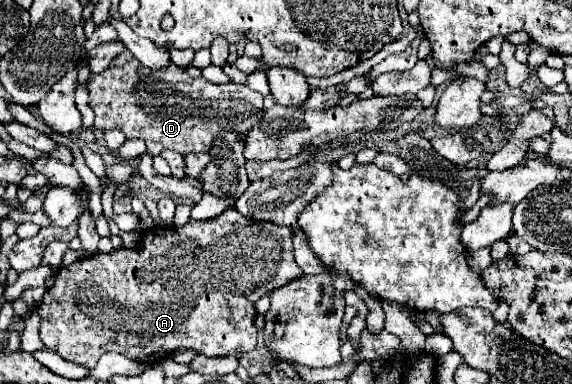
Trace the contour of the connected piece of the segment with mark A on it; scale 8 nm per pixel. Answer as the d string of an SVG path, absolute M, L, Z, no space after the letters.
M228 207L226 211L222 211L214 219L188 221L182 227L152 227L152 229L142 233L138 249L124 249L122 247L122 249L114 249L110 253L96 253L88 259L74 261L70 267L58 269L54 285L46 291L42 303L38 305L40 315L42 315L40 339L42 339L46 349L56 351L62 359L76 363L76 365L84 365L84 367L96 367L100 355L108 353L108 351L122 353L128 359L134 359L134 361L140 361L140 363L146 363L146 365L160 363L164 357L174 353L178 347L194 349L196 353L202 353L206 357L226 357L226 355L236 355L236 351L248 353L256 347L256 339L258 339L258 329L254 325L254 319L258 315L256 307L254 307L256 301L262 295L274 291L276 287L282 287L284 283L288 283L288 281L292 281L300 275L302 275L302 271L300 271L300 267L296 267L296 261L292 259L292 231L288 227L278 227L274 223L248 219L248 217L240 215L234 207Z

